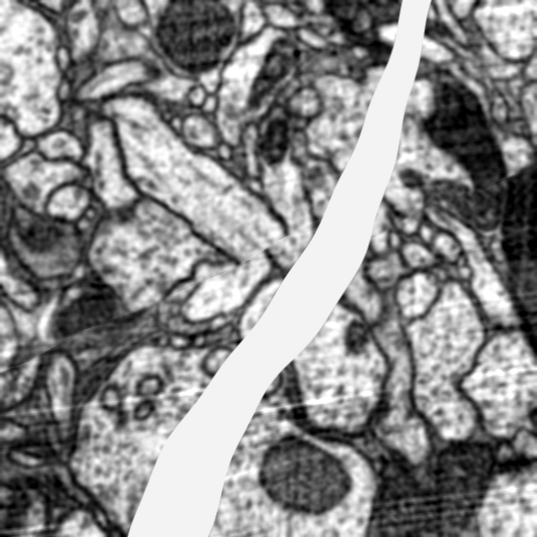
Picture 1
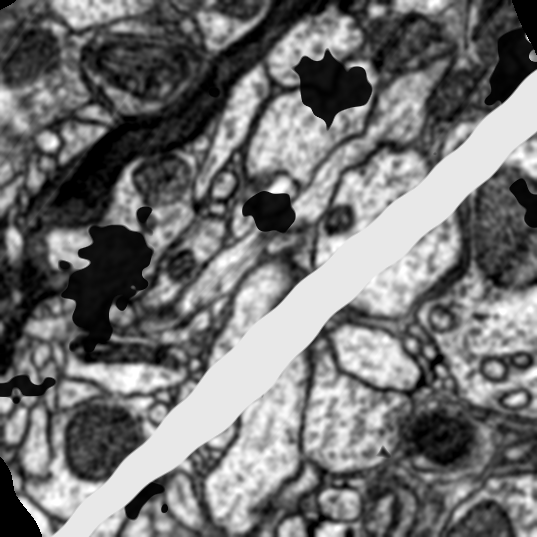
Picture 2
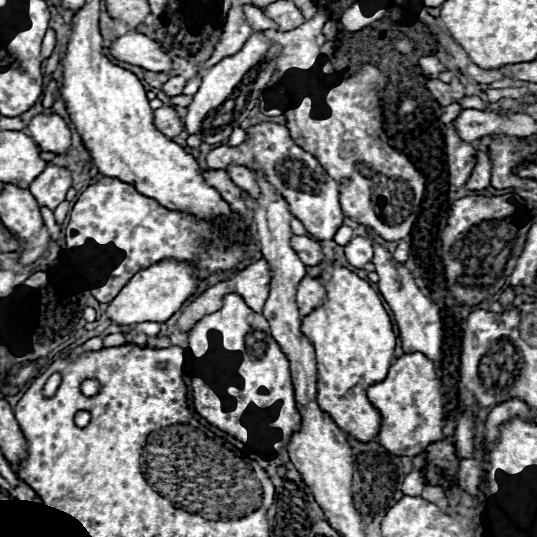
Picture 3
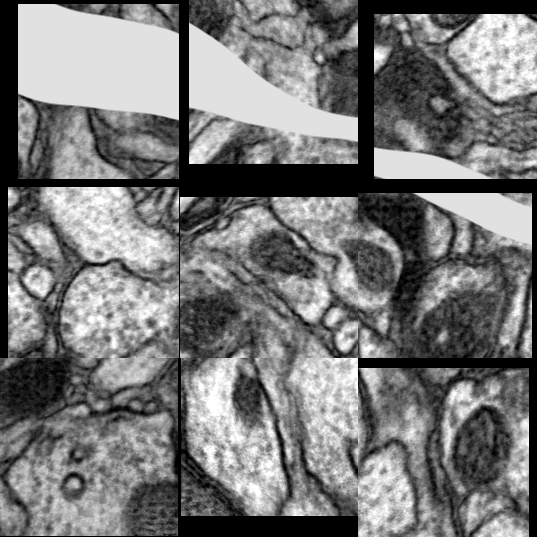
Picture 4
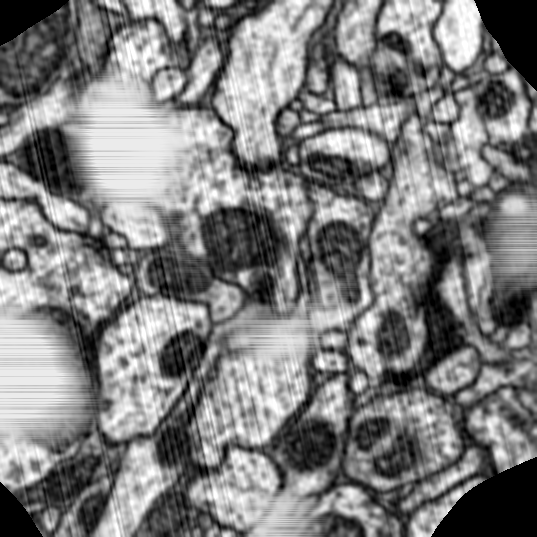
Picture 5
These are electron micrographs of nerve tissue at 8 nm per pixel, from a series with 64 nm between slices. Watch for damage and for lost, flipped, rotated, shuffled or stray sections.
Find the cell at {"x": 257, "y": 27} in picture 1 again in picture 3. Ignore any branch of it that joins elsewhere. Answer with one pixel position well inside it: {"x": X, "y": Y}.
{"x": 238, "y": 30}

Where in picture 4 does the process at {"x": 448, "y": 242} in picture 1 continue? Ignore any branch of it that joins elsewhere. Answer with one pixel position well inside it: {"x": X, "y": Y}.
{"x": 349, "y": 333}

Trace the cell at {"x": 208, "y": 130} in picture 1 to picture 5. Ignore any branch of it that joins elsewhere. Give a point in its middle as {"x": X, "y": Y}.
{"x": 288, "y": 121}

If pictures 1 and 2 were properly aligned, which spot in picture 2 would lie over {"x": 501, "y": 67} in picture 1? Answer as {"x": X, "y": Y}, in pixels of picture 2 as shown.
{"x": 2, "y": 176}

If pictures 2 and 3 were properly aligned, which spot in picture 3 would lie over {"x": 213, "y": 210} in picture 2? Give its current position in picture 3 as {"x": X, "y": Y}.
{"x": 342, "y": 231}

